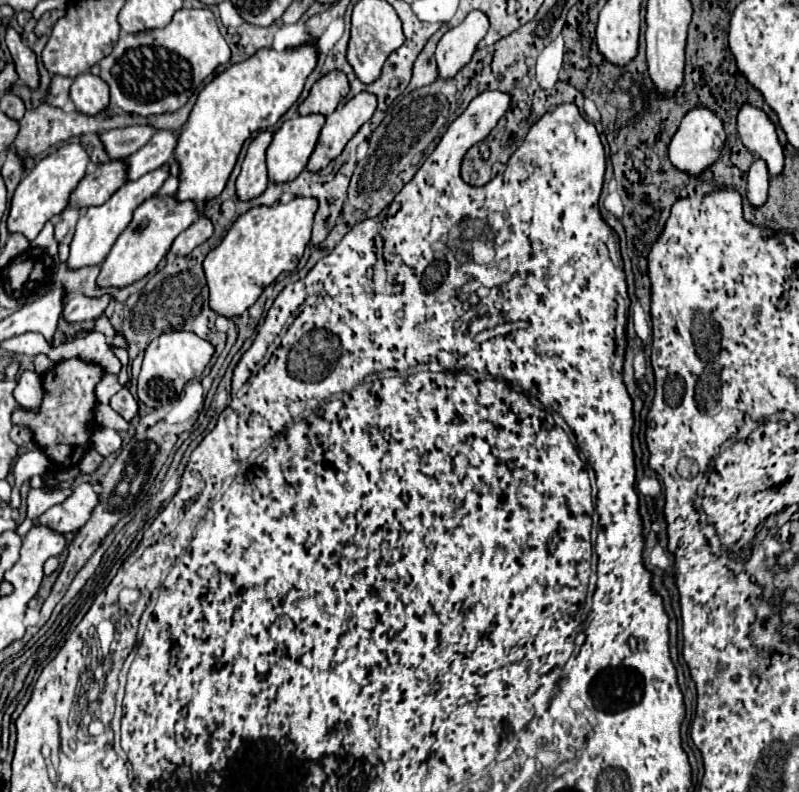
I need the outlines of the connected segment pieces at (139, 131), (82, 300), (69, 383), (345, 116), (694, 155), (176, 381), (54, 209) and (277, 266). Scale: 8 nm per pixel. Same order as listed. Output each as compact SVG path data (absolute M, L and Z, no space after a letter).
M127 126L121 130L107 130L99 134L99 140L111 160L123 160L131 152L137 152L155 134L155 128Z
M75 294L67 300L63 300L63 320L73 324L73 322L85 322L85 320L95 320L99 318L107 304L109 304L109 296L101 296L101 298L87 298L83 294Z
M71 358L57 362L49 372L43 376L43 404L39 412L17 408L11 416L13 424L25 424L31 428L33 438L41 450L51 458L55 468L69 468L77 466L83 454L89 450L89 428L93 424L93 408L95 400L95 386L103 376L103 368L97 364L83 362L81 358Z
M361 92L353 96L343 108L337 108L333 114L329 114L317 138L315 150L307 162L307 170L319 172L331 160L335 160L335 156L339 156L351 136L355 136L355 132L373 116L375 108L375 96L371 96L369 92Z
M695 106L693 110L689 110L683 116L675 136L671 138L669 158L671 158L675 168L685 170L685 172L695 176L701 170L705 170L713 160L719 158L719 150L723 148L723 144L725 144L725 130L723 130L721 118L713 110L709 110L705 106Z
M167 332L167 334L161 334L159 338L155 338L145 350L141 374L137 380L139 404L149 406L149 408L161 408L161 406L167 406L173 400L177 400L183 386L189 380L201 378L213 352L215 352L215 348L211 346L211 342L195 336L193 332Z
M65 144L51 152L49 156L41 158L35 168L19 182L13 200L11 200L11 210L7 218L7 228L9 232L19 232L27 240L33 240L45 222L49 222L53 216L61 214L67 204L69 204L69 194L75 190L79 180L85 176L89 164L89 156L81 144Z
M293 198L287 204L257 206L239 216L227 236L203 260L203 272L209 288L209 306L217 314L241 316L261 296L263 288L277 280L281 272L297 268L303 250L311 238L311 224L317 200Z

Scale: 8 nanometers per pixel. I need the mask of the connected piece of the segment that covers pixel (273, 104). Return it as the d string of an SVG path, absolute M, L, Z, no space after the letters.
M311 42L285 52L261 48L249 60L233 64L207 84L199 92L175 146L175 158L179 162L179 188L175 200L189 200L195 206L203 206L219 196L237 162L243 142L253 132L277 124L277 120L297 102L305 78L313 72L315 64L317 50Z

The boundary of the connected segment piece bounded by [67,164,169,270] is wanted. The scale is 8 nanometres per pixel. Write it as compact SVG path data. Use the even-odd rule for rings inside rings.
M165 164L165 166L157 168L155 172L149 172L149 174L141 176L137 182L125 182L105 204L87 208L77 222L77 232L75 232L73 242L71 242L71 254L67 258L67 268L69 270L79 270L79 268L85 268L85 266L101 264L103 256L107 256L107 252L111 250L111 244L115 244L115 236L119 236L119 232L123 232L123 228L127 228L127 224L131 222L131 216L133 216L135 208L143 200L151 198L161 188L161 184L165 182L167 176L169 176L169 168Z

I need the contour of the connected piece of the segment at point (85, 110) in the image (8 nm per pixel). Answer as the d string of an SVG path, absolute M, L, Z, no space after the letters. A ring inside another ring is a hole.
M79 74L71 84L71 100L81 114L95 116L109 104L109 86L99 76Z

